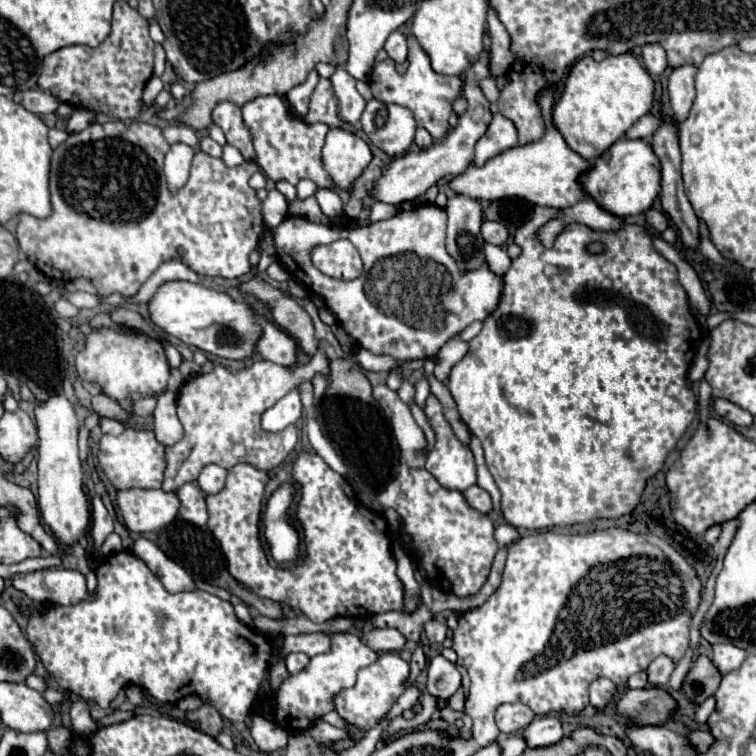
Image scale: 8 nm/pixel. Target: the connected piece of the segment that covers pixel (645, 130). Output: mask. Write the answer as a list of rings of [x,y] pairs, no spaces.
[[[648,114],[648,116],[644,116],[644,118],[640,118],[630,130],[628,130],[628,138],[650,138],[656,130],[658,130],[658,126],[662,124],[662,118],[658,118],[658,116],[654,116],[654,114]]]

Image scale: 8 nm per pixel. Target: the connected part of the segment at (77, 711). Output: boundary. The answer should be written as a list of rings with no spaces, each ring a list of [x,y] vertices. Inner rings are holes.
[[[78,698],[72,704],[72,708],[70,708],[70,720],[72,720],[74,732],[80,734],[80,736],[90,736],[96,730],[94,720],[90,718],[90,708],[88,708],[88,704],[82,698]]]

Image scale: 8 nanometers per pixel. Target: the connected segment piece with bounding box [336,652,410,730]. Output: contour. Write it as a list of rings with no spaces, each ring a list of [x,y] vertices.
[[[398,652],[380,654],[374,664],[370,664],[368,668],[362,668],[358,672],[358,682],[354,688],[344,690],[344,692],[340,692],[340,696],[336,696],[338,714],[348,724],[358,726],[362,730],[370,730],[372,726],[376,726],[382,720],[382,716],[392,708],[392,704],[404,692],[404,678],[408,676],[408,672],[410,672],[410,666],[406,660],[402,660],[398,656]]]

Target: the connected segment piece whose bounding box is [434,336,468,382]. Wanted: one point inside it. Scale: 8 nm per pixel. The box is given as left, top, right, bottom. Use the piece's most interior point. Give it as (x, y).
(455, 350)

